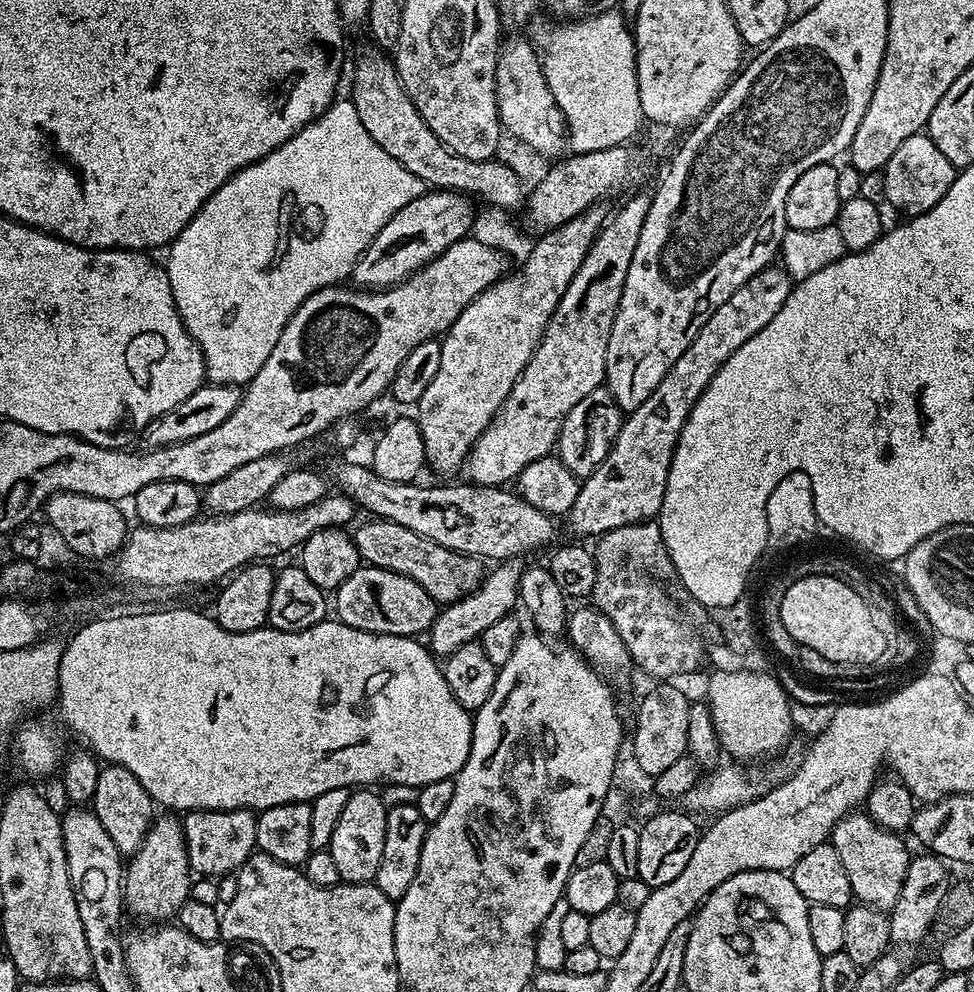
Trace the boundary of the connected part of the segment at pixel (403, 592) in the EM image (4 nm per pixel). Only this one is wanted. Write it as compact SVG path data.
M361 566L334 589L336 596L335 619L340 623L374 634L419 637L427 633L436 620L438 605L430 594L414 578L406 578L397 572L371 566Z

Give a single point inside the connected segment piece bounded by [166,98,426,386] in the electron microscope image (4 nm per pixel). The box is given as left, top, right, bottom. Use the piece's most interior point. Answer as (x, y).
(298, 220)

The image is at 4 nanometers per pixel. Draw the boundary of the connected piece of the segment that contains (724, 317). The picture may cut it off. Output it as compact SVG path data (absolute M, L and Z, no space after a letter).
M766 267L758 274L754 274L754 278L747 280L741 288L734 290L734 294L730 294L730 298L726 298L726 302L722 302L722 306L718 306L718 310L714 310L710 318L706 318L706 326L698 330L698 338L694 338L686 354L682 354L682 358L678 358L678 362L670 366L666 378L658 382L654 394L650 394L650 398L646 398L646 402L642 402L638 410L627 413L623 417L620 433L612 443L610 454L606 454L604 461L581 483L578 496L566 515L566 520L572 523L572 528L578 535L599 538L618 526L630 526L659 517L660 507L666 494L666 478L670 474L670 462L674 458L674 450L682 434L682 426L690 410L694 410L694 402L698 402L702 390L706 390L710 378L718 374L726 358L730 358L730 354L734 354L734 350L738 350L742 342L750 342L750 338L754 338L754 334L758 334L758 330L762 330L762 326L766 326L766 322L770 322L770 318L774 318L778 310L782 310L793 287L794 281L783 267Z

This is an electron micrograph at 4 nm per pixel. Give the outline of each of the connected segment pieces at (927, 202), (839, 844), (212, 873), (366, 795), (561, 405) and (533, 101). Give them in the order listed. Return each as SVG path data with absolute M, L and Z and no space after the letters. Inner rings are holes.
M917 134L906 138L894 154L890 154L890 162L882 170L885 180L885 198L889 205L893 204L900 212L908 212L909 217L921 216L928 212L950 190L956 180L958 169L955 164L934 146L934 142L926 134Z
M864 810L850 812L834 826L830 842L846 866L850 877L850 890L859 903L891 913L902 894L902 882L906 882L906 870L910 851L897 833L880 828Z
M239 808L229 812L193 810L183 813L184 841L188 851L188 865L193 873L204 878L221 878L235 873L256 848L255 811Z
M356 790L338 818L338 826L332 835L330 850L334 854L334 863L338 865L338 874L345 884L367 884L375 881L378 874L378 862L382 862L382 846L386 843L387 803L383 804L372 790Z
M647 191L630 197L613 216L611 213L610 219L601 228L582 266L578 266L578 274L574 274L570 286L566 286L566 294L562 294L556 313L546 326L542 342L534 350L530 362L526 362L510 394L506 394L504 405L496 411L490 426L486 426L486 430L477 438L476 445L468 453L462 472L463 475L468 475L465 477L471 483L504 486L509 483L507 480L515 481L526 466L555 449L566 414L570 414L570 410L574 410L574 406L578 406L578 402L582 402L586 394L605 383L606 346L610 342L610 330L614 326L622 290L626 286L626 270L630 270L630 262L634 262L634 249L638 247L638 238L642 235L642 222L646 222L646 214L650 214L651 201L651 195Z
M533 41L505 43L496 58L496 105L505 133L521 140L540 156L560 158L565 155L566 125L564 115L544 77L544 65Z

